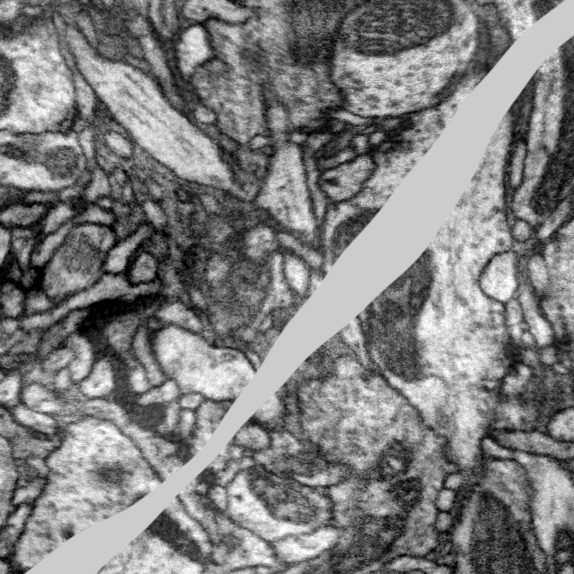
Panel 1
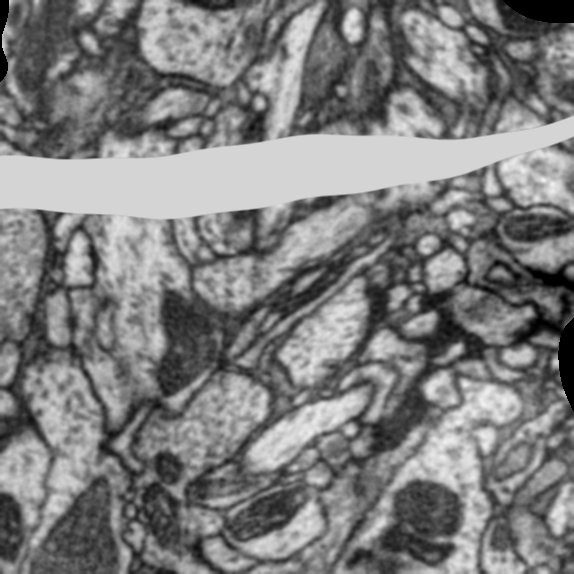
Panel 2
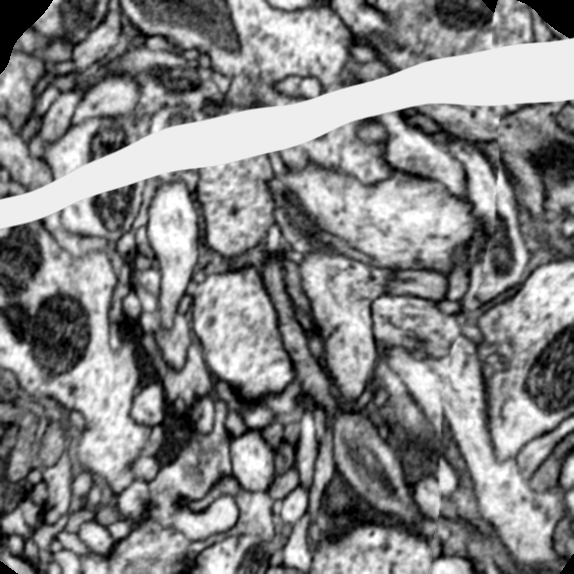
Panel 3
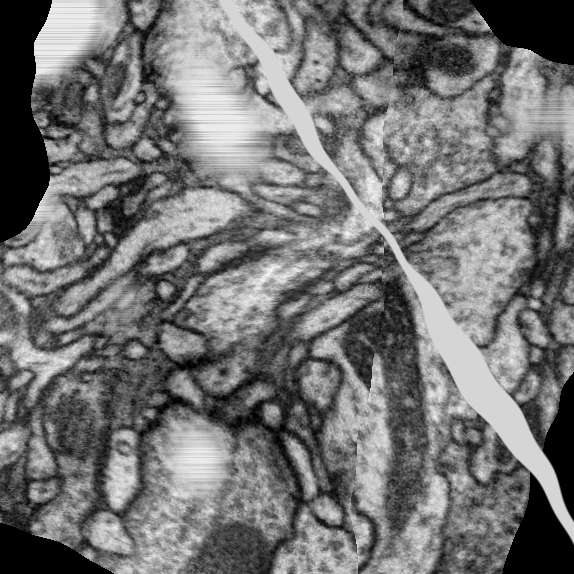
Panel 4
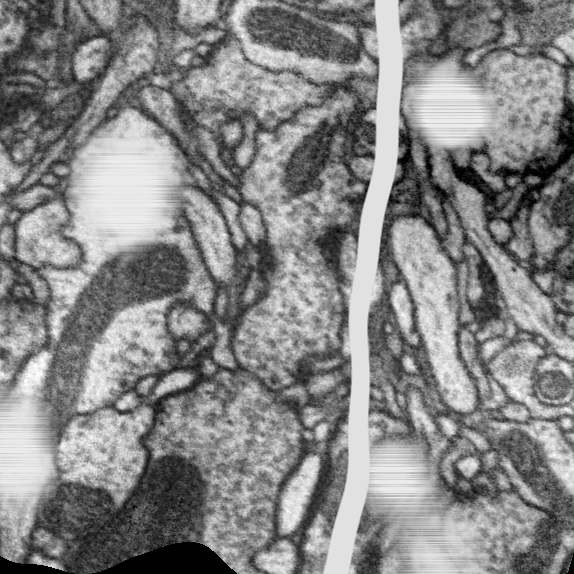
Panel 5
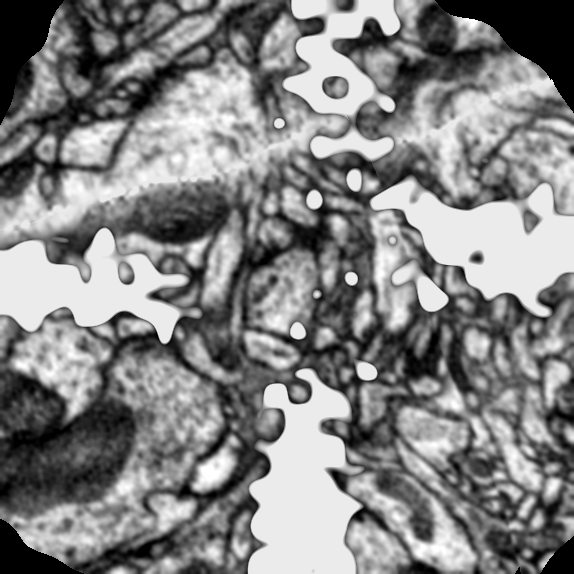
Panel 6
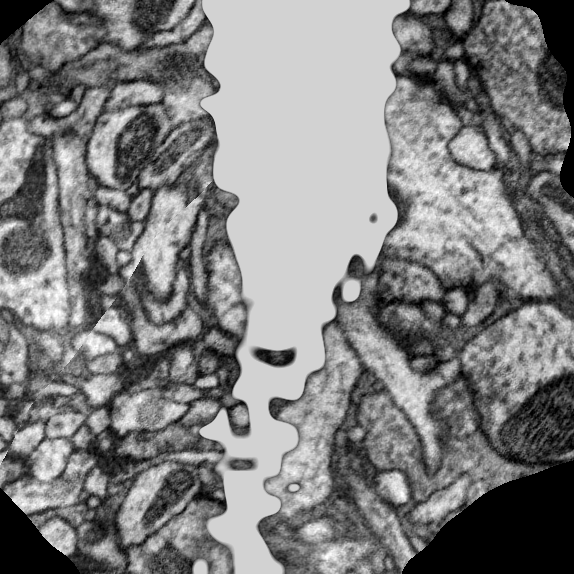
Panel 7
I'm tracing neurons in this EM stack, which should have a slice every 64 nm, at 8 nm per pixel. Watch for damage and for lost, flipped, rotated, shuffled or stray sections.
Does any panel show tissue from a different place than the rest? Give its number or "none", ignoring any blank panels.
none

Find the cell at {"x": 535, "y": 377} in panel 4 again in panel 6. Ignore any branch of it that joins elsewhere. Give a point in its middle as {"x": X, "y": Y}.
{"x": 46, "y": 150}

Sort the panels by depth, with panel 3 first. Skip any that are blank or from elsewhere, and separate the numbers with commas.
3, 2, 7, 1, 6, 4, 5

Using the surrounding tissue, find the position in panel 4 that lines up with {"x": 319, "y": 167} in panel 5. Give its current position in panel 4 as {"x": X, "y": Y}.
{"x": 329, "y": 198}

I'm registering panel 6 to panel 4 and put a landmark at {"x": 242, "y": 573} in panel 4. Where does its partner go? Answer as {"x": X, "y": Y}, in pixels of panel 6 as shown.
{"x": 96, "y": 431}

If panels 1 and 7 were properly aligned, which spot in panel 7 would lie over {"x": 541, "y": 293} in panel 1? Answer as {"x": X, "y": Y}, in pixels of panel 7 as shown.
{"x": 502, "y": 113}

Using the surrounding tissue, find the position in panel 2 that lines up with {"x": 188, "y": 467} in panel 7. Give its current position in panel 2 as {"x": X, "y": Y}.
{"x": 502, "y": 235}

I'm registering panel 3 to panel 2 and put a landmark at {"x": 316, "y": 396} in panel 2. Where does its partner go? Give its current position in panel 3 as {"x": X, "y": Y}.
{"x": 191, "y": 293}

